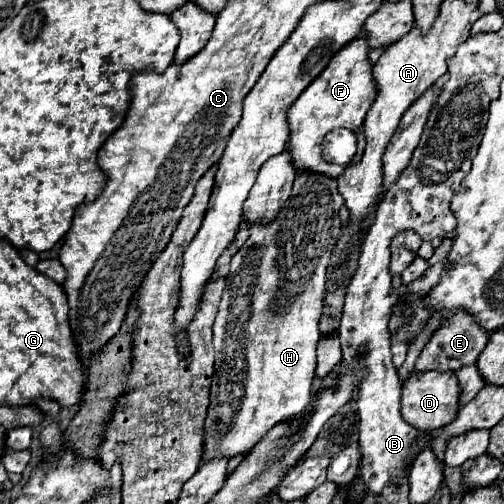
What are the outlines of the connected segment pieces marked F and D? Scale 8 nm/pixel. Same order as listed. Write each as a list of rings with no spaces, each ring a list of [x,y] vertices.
[[[359,36],[351,40],[349,44],[345,44],[337,54],[333,54],[325,70],[303,90],[303,94],[289,108],[287,122],[289,122],[291,138],[289,138],[287,150],[291,152],[297,170],[323,172],[333,178],[337,178],[345,170],[345,166],[323,160],[323,154],[321,154],[321,142],[325,134],[331,132],[333,128],[349,128],[357,136],[357,154],[353,156],[353,162],[361,158],[361,152],[365,148],[365,136],[361,126],[363,126],[365,114],[369,112],[369,108],[373,106],[373,100],[377,98],[377,82],[373,78],[373,66],[369,62],[371,48],[367,42],[369,40],[365,36]]]
[[[413,370],[407,380],[403,380],[401,388],[401,416],[407,424],[411,424],[417,430],[437,430],[453,420],[457,414],[457,400],[459,400],[459,388],[457,378],[453,372],[417,372]]]

